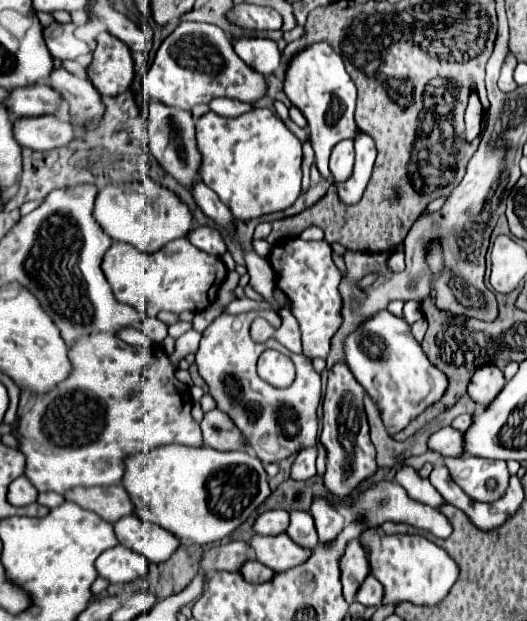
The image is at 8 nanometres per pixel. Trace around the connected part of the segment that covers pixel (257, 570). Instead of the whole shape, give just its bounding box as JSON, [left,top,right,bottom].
[240,559,274,583]

